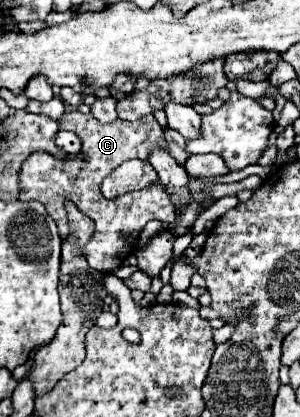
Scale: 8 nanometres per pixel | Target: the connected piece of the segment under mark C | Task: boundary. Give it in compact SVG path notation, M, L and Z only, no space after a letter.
M76 110L66 112L60 120L64 130L72 130L82 140L82 150L72 156L68 162L52 158L50 154L30 154L30 158L22 164L20 172L20 200L38 200L42 202L42 184L52 184L52 200L56 208L64 208L64 200L72 200L76 208L96 222L96 229L92 240L84 246L84 256L90 268L98 272L110 272L124 264L124 260L136 252L139 236L145 225L154 220L172 220L172 202L161 183L152 184L146 188L133 191L114 200L106 199L100 192L102 180L118 168L122 162L132 158L148 158L148 150L152 146L164 146L164 134L160 124L154 120L152 114L126 122L116 120L112 124L100 124L94 116L84 116Z

